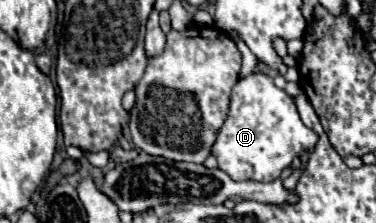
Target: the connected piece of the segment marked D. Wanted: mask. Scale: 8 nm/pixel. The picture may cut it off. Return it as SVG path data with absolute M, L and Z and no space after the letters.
M248 74L246 78L238 78L232 88L230 110L218 130L212 154L218 160L218 168L232 180L272 182L280 178L282 170L288 168L294 158L314 148L316 142L318 134L304 126L294 98L280 90L268 74Z

